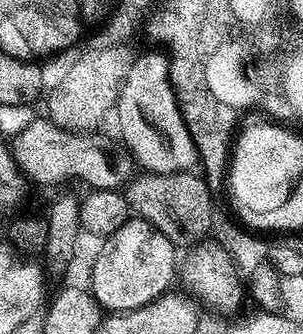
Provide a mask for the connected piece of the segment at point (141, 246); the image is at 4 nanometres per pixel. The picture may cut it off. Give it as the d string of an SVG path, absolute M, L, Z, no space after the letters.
M129 217L120 229L109 235L100 244L100 252L96 255L96 260L92 263L92 283L90 282L90 290L92 295L105 312L113 311L129 311L130 309L138 309L142 305L146 305L150 301L154 301L159 295L165 294L169 290L168 287L178 275L178 254L177 248L162 233L158 233L158 229L154 229L154 225L150 225L144 219L139 217Z

